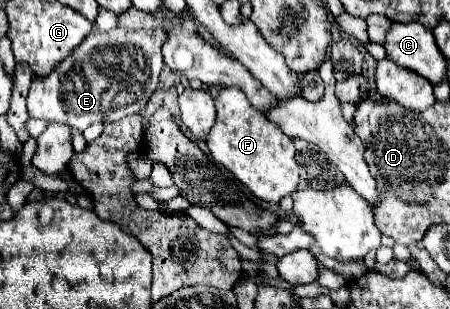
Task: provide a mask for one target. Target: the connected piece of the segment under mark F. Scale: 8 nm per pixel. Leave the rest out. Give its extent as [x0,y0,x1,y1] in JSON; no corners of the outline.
[207,90,299,204]

